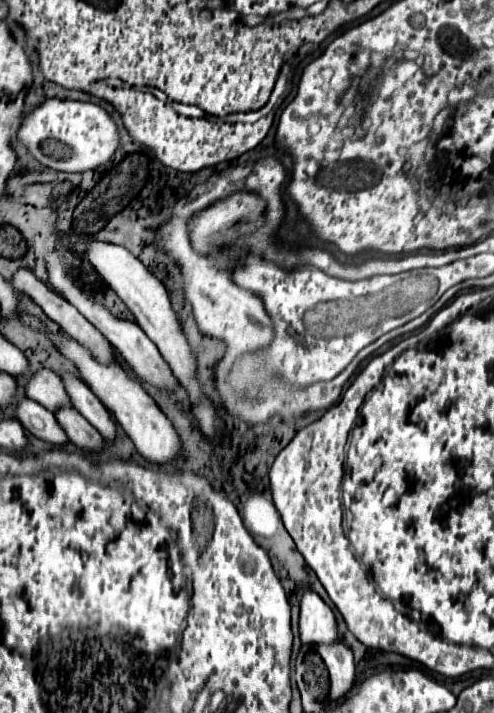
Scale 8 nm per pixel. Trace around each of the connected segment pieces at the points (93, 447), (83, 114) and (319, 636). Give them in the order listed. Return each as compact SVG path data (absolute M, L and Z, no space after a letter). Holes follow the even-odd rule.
M62 408L60 412L56 412L56 420L68 434L70 442L80 450L100 452L104 448L104 438L100 436L100 432L78 410Z
M50 98L24 118L18 138L44 166L58 172L88 172L104 166L120 144L114 118L94 102ZM52 140L52 142L46 142Z
M306 592L300 602L300 638L306 644L332 644L338 640L334 612L316 592Z

